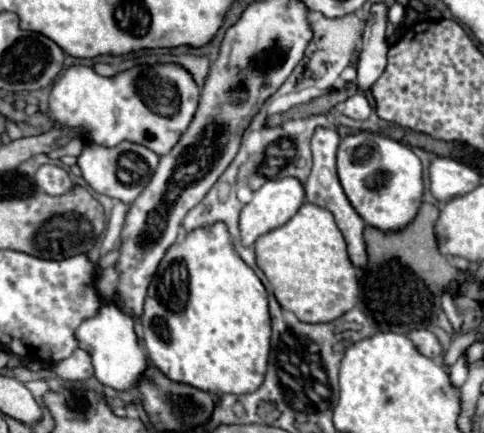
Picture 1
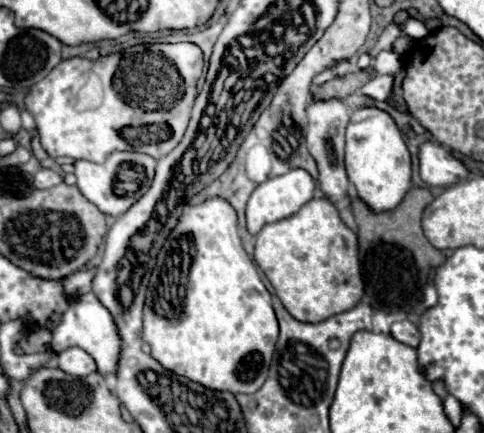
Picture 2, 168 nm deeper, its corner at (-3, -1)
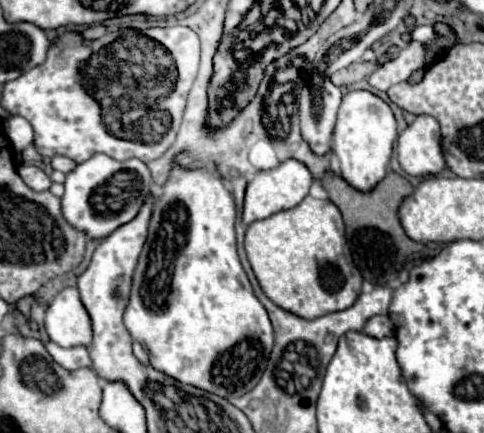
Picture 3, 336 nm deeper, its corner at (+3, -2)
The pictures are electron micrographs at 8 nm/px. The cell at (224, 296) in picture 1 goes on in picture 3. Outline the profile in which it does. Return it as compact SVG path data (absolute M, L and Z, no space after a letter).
M172 166L164 192L154 202L148 238L140 252L132 276L130 302L124 310L124 326L134 340L148 348L150 364L156 370L222 398L236 398L250 392L262 378L274 346L270 318L254 296L236 252L234 220L234 196L214 170Z

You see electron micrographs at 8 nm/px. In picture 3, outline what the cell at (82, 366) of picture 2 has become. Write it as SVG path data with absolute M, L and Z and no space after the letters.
M48 342L46 344L46 350L54 358L54 362L58 362L66 370L78 370L78 368L84 368L84 366L92 366L88 348L84 348L84 346L62 348L56 342Z

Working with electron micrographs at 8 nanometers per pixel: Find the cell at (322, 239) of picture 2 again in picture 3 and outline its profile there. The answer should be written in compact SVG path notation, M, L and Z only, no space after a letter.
M306 196L290 210L252 222L246 228L244 248L264 294L276 306L302 318L312 320L346 310L360 294L362 274L356 270L346 244L342 214L330 200Z

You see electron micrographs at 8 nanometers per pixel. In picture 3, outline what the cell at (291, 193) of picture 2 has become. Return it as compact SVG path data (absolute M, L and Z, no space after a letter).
M288 158L284 162L280 162L276 168L272 170L260 170L256 172L254 176L248 178L248 188L246 188L246 200L244 200L244 224L252 224L256 220L262 220L262 218L268 218L280 210L288 210L288 208L294 208L296 204L300 204L308 190L310 190L310 184L312 184L312 174L310 170L300 162L300 160L294 160L294 158Z

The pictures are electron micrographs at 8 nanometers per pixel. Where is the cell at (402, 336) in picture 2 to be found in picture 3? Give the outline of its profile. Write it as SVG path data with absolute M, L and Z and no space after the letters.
M372 316L364 330L364 334L372 336L372 338L384 338L384 336L394 336L394 324L390 322L388 316Z

